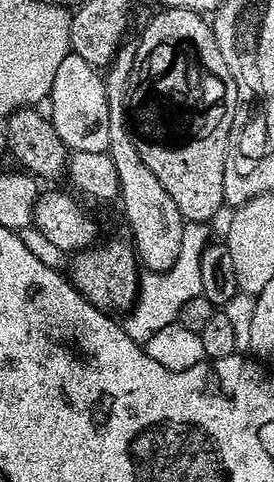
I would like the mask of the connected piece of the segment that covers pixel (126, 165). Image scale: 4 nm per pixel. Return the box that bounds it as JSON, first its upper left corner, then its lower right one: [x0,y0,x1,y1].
[104,41,186,274]

